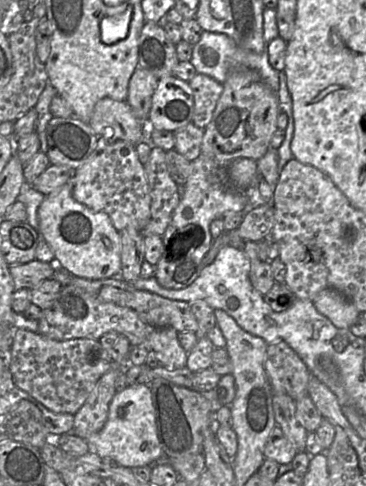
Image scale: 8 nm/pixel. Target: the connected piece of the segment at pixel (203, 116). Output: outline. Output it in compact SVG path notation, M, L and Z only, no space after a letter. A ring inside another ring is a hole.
M198 72L188 83L194 100L192 122L197 127L204 129L212 119L217 102L223 92L223 84Z

